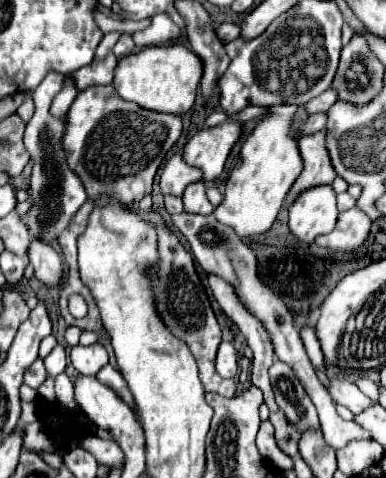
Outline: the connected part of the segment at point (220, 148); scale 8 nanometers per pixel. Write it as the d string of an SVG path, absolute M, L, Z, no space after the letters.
M226 121L218 127L198 131L182 151L182 157L188 165L198 167L202 171L202 181L210 183L218 179L224 169L226 157L240 137L240 123Z

